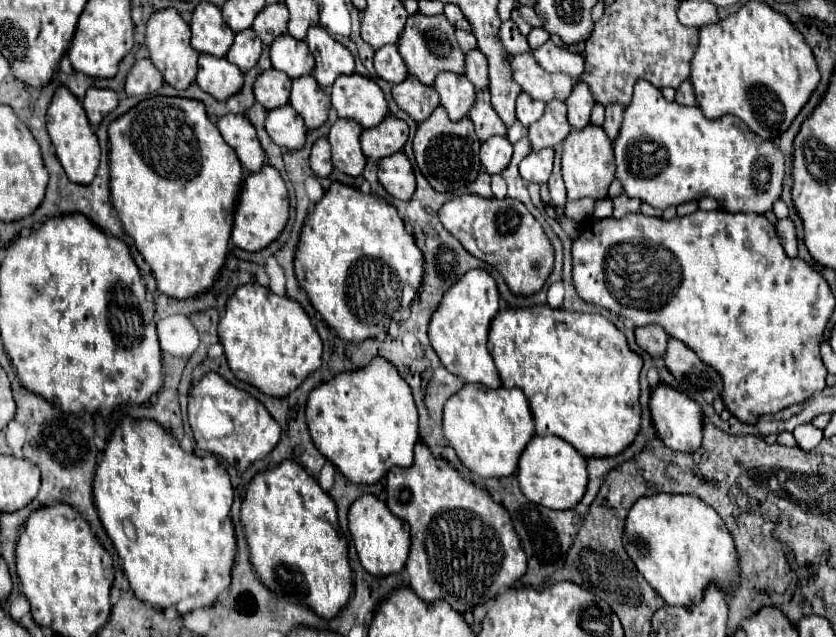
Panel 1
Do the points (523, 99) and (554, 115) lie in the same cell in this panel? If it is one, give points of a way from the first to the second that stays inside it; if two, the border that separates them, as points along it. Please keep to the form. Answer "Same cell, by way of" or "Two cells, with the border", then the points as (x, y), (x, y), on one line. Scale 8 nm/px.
Two cells, with the border (528, 128), (538, 118), (541, 118), (543, 116), (546, 104)

